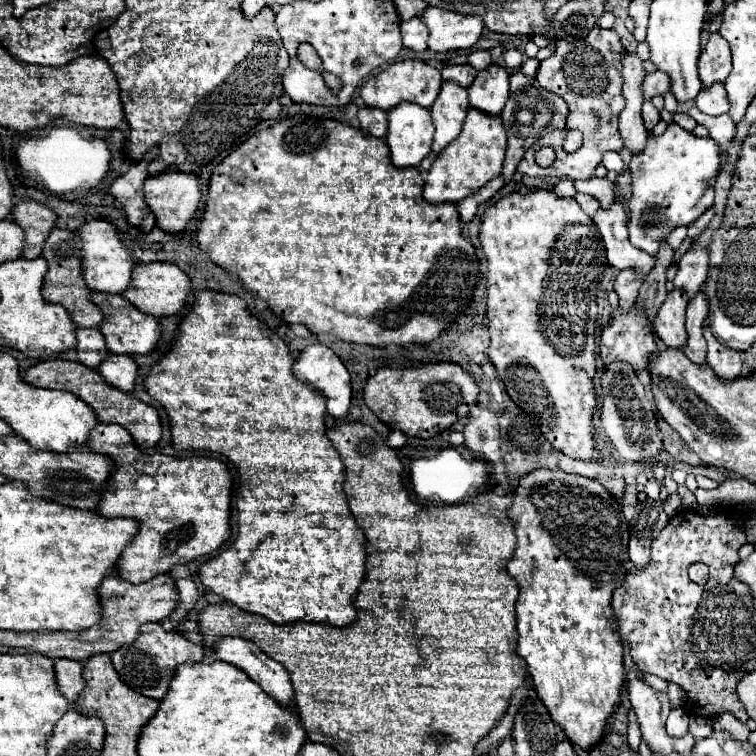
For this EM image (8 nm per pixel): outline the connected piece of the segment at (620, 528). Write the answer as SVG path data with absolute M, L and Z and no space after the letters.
M545 468L531 470L519 480L507 516L517 534L513 558L507 562L507 572L519 586L517 654L527 662L533 686L549 708L553 722L565 730L575 746L589 750L601 742L603 728L621 700L625 682L623 648L611 596L631 568L627 556L629 524L621 514L619 502L605 486L591 478Z

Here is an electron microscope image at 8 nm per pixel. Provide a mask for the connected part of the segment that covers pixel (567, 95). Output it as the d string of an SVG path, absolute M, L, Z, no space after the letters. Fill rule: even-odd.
M593 28L585 40L575 40L575 42L557 42L557 50L551 58L543 60L537 70L537 82L543 90L551 90L553 94L561 96L569 108L567 114L567 128L565 130L553 130L545 136L541 136L535 146L531 146L523 160L519 162L517 170L527 174L527 176L557 176L557 178L571 178L571 180L589 180L595 176L595 168L601 164L601 158L605 152L621 152L623 144L619 138L617 122L619 114L625 108L625 98L623 98L623 56L625 48L619 42L619 36L615 30L603 30L603 28ZM567 130L579 130L583 134L583 146L575 154L567 154L561 148L561 142L567 134ZM539 146L553 146L557 152L557 160L553 162L551 168L539 168L533 162L535 150Z

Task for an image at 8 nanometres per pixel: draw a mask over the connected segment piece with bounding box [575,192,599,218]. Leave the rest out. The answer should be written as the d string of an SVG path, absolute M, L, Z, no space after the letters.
M577 194L575 196L575 200L577 200L577 204L581 206L581 210L587 214L587 216L595 216L595 212L597 212L597 208L599 208L599 202L593 198L593 196L587 196L587 194Z

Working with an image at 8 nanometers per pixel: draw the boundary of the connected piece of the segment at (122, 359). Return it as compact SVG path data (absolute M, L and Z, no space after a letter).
M107 354L107 358L99 364L97 372L101 372L103 380L123 392L133 390L137 378L137 364L129 354Z

